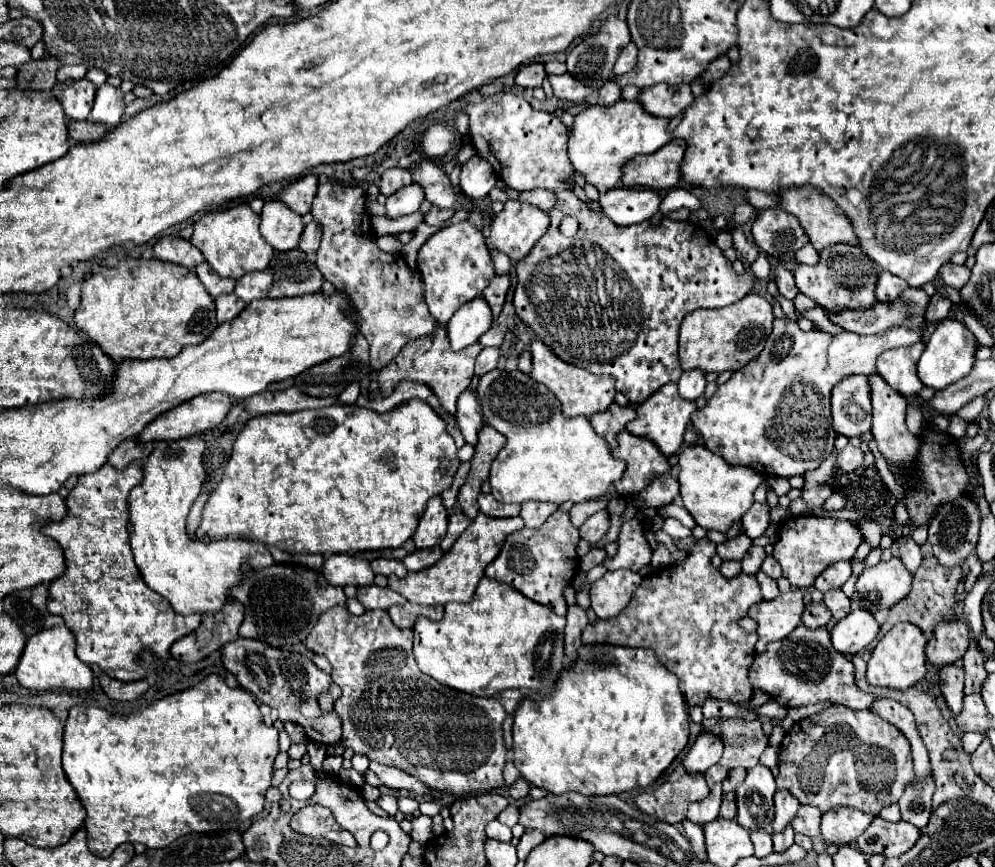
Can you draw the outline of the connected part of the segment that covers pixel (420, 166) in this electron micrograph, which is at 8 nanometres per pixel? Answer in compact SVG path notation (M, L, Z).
M421 160L413 164L409 170L413 174L413 180L423 188L425 198L431 204L439 208L455 208L455 210L465 208L457 202L457 194L453 192L447 174L437 164L433 164L431 160Z

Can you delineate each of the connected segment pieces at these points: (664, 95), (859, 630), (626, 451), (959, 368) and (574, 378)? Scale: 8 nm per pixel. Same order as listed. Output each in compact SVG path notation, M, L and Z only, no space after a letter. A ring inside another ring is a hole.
M653 84L641 90L637 100L657 118L675 118L693 102L693 94L689 84Z
M853 608L831 632L833 648L841 650L843 654L857 654L863 652L879 634L879 622L869 610Z
M627 430L621 432L617 440L619 440L619 446L611 450L611 454L615 458L625 460L627 464L623 478L613 484L617 494L633 498L639 492L643 492L655 478L671 472L669 460L661 456L661 452L657 452L653 444L649 444L649 440L641 440L629 434Z
M945 318L937 324L935 332L931 334L925 352L919 358L919 378L925 386L931 386L935 390L943 390L945 386L957 382L959 378L967 376L975 364L975 354L979 350L979 342L973 336L973 332L959 320Z
M537 336L531 340L531 354L533 354L533 370L531 378L539 384L545 384L561 402L563 416L593 416L597 412L605 412L613 404L615 396L615 380L611 376L595 376L587 370L573 368L571 364L565 364L561 358L557 358Z

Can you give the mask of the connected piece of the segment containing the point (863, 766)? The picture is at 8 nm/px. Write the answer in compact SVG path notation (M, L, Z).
M831 706L825 712L813 714L801 722L795 722L789 732L789 744L785 748L785 740L779 752L779 776L777 788L787 790L791 796L799 800L801 806L815 806L823 814L833 812L837 808L855 808L861 812L877 812L883 806L889 806L901 798L905 784L915 780L913 762L911 762L911 748L905 736L889 724L883 722L879 714L873 710L851 710L847 706Z

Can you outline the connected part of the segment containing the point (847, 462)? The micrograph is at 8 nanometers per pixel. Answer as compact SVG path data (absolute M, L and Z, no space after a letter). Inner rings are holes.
M847 444L843 450L837 452L837 466L841 472L853 472L863 466L863 452L861 448L855 448Z

